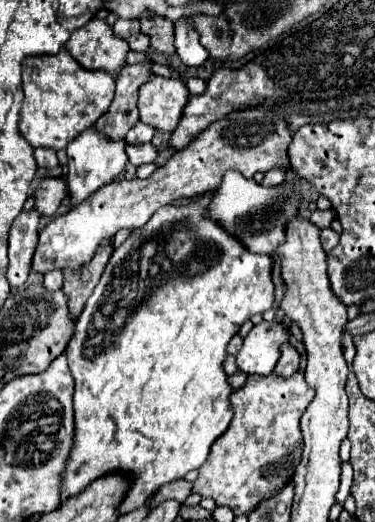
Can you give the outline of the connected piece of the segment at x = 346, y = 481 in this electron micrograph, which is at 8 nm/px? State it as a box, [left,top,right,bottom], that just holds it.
[336,462,352,502]

